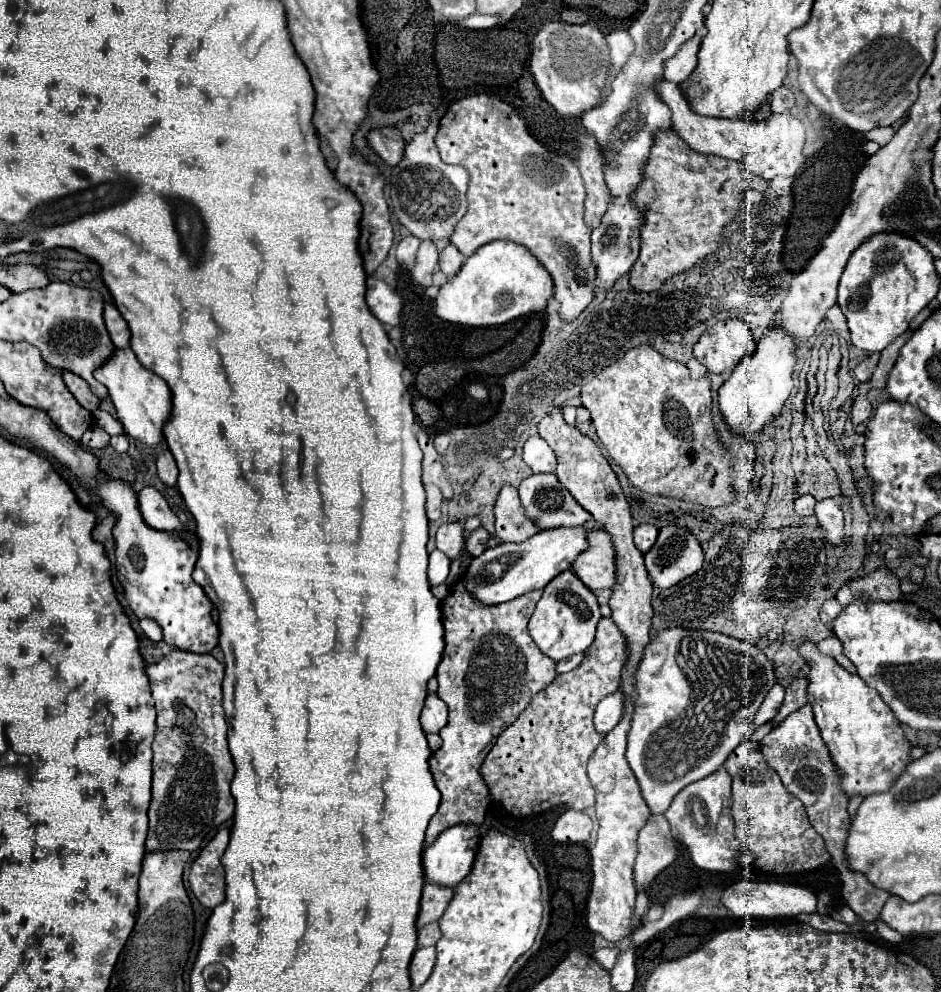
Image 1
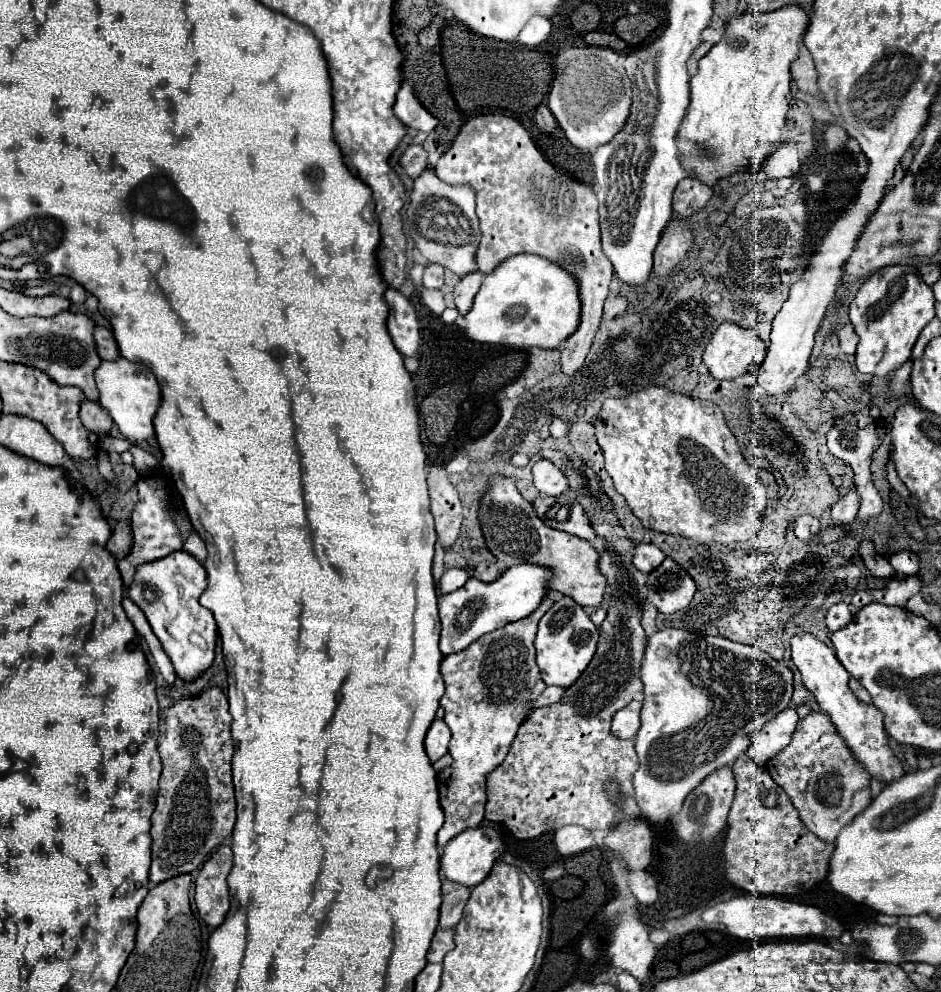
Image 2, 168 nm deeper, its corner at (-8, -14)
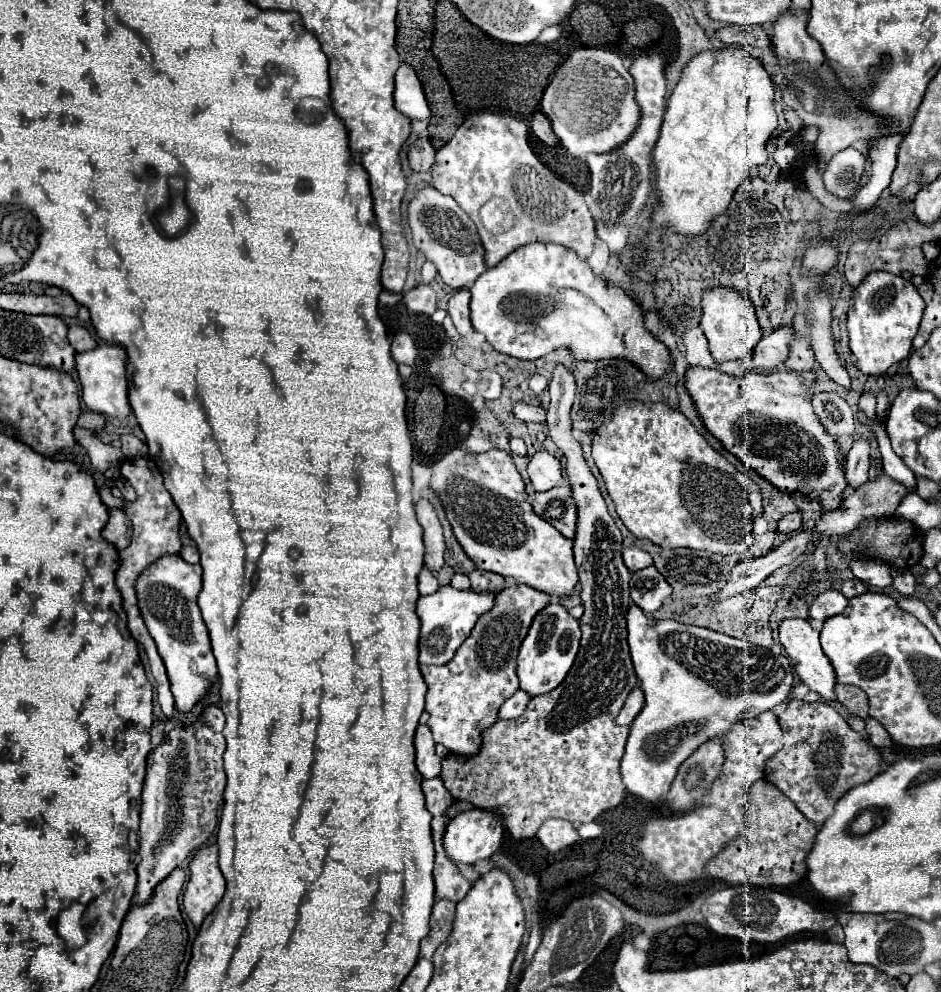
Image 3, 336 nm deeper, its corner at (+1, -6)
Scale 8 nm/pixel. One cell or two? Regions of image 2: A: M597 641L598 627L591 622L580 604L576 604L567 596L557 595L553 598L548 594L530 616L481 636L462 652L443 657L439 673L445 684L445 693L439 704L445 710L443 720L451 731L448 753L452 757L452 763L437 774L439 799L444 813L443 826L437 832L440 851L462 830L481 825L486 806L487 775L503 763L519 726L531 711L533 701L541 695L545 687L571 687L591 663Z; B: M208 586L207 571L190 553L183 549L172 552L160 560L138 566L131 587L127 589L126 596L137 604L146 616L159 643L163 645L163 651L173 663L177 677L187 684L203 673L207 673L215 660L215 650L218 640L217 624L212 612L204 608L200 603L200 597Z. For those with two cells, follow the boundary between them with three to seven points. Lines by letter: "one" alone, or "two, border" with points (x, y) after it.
A: two, border (554, 598), (547, 611), (538, 620), (533, 640), (535, 663), (540, 679), (546, 686)
B: one

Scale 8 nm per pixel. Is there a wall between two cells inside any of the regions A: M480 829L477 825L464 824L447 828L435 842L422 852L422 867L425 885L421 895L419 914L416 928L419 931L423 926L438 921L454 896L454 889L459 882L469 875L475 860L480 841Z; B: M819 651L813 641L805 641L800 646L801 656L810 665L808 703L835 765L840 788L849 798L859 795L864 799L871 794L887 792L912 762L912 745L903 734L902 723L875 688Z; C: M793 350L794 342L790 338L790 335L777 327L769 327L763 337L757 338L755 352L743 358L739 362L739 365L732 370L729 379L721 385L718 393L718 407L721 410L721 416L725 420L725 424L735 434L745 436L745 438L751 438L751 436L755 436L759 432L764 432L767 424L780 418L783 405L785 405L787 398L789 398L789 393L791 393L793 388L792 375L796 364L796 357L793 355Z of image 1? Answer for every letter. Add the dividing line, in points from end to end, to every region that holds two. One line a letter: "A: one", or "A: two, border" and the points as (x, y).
A: two, border (425, 883), (435, 883), (453, 889)
B: one
C: one

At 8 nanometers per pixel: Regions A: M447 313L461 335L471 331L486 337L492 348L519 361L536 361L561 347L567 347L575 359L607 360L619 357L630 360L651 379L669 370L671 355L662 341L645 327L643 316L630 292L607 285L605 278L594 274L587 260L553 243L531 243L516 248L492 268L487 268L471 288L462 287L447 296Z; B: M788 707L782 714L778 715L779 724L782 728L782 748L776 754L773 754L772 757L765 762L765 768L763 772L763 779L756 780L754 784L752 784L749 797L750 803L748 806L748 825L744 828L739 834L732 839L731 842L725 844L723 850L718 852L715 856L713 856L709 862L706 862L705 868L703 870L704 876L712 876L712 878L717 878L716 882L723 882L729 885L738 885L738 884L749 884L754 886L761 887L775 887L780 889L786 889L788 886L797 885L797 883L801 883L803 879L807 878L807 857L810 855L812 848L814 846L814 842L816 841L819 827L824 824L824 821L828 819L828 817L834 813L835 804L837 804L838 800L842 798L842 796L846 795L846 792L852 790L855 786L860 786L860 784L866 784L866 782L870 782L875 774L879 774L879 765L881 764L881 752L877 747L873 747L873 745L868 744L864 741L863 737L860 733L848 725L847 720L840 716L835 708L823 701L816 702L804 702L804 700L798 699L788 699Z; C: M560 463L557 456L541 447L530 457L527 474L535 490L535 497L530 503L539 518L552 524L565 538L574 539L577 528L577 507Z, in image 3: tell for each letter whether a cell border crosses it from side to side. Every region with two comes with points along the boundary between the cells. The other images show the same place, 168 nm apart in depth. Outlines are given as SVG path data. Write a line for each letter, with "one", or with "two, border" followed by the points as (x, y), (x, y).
A: two, border (469, 288), (468, 317), (473, 329)
B: two, border (763, 779), (765, 778), (773, 783), (811, 822), (819, 826)
C: two, border (565, 482), (563, 481), (545, 491), (535, 493)

